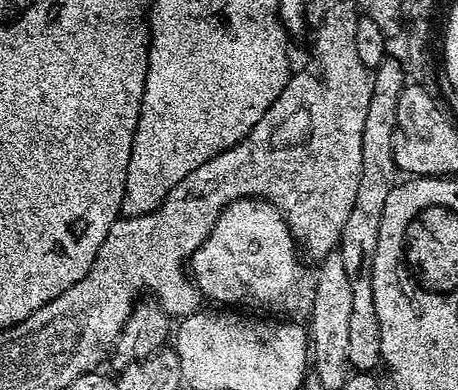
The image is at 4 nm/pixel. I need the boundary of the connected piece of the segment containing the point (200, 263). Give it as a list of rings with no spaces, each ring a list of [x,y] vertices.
[[[244,197],[220,212],[210,235],[190,259],[190,276],[207,300],[260,311],[256,309],[280,305],[291,295],[296,285],[296,257],[298,246],[280,210],[268,201]]]

